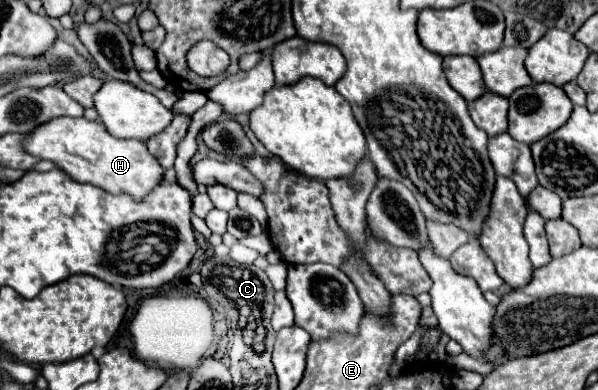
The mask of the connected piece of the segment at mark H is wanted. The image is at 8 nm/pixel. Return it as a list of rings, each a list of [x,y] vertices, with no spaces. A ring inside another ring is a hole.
[[[64,116],[50,120],[30,134],[26,148],[32,156],[54,162],[78,182],[96,184],[112,194],[124,192],[134,200],[144,200],[144,196],[148,196],[148,192],[152,192],[164,180],[164,168],[148,152],[148,146],[142,140],[112,138],[104,124],[90,122],[86,118]]]

